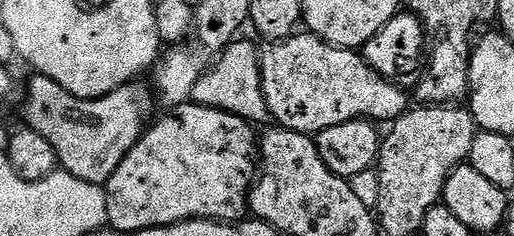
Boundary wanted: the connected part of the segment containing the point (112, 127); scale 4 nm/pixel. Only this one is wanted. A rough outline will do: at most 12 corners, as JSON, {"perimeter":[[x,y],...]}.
{"perimeter":[[33,75],[25,125],[61,169],[105,185],[145,131],[151,89],[78,99]]}

